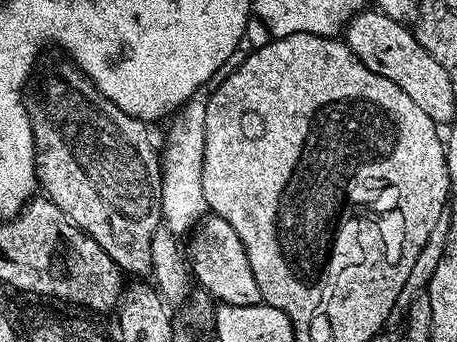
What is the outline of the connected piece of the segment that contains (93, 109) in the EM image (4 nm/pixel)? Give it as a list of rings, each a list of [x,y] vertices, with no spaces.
[[[63,62],[64,64],[56,64],[44,76],[44,81],[40,84],[40,93],[37,96],[29,95],[26,103],[28,106],[28,117],[32,123],[32,133],[34,134],[34,142],[36,143],[36,178],[39,187],[44,188],[43,195],[54,202],[54,206],[58,206],[58,210],[62,210],[66,214],[66,218],[70,222],[74,222],[74,226],[78,226],[90,238],[94,238],[94,242],[98,242],[98,246],[102,246],[102,250],[106,250],[106,254],[110,254],[110,258],[120,267],[121,273],[129,274],[133,272],[136,278],[140,278],[143,274],[151,273],[152,270],[152,243],[154,242],[154,234],[162,226],[160,212],[160,184],[161,184],[161,159],[158,157],[158,148],[152,145],[152,140],[148,137],[145,121],[134,118],[130,114],[126,114],[126,110],[118,110],[118,106],[114,106],[114,102],[110,102],[110,98],[106,98],[106,94],[102,94],[98,90],[98,86],[90,79],[86,73],[76,67],[75,63]]]

